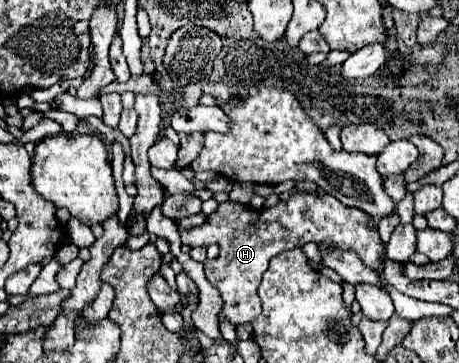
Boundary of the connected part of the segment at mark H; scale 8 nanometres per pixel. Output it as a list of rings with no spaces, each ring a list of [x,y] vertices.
[[[295,192],[287,202],[279,202],[267,210],[253,210],[245,204],[223,202],[219,210],[209,216],[203,226],[179,228],[179,220],[173,220],[177,232],[181,234],[181,242],[189,246],[211,246],[219,244],[221,254],[215,260],[205,260],[204,272],[207,280],[221,292],[223,310],[219,318],[227,318],[233,326],[251,322],[257,312],[261,312],[261,300],[257,296],[257,288],[261,276],[269,264],[269,260],[281,252],[301,248],[307,242],[331,242],[339,248],[351,248],[359,254],[359,258],[369,266],[377,268],[379,256],[383,252],[383,244],[377,232],[377,226],[371,218],[355,208],[347,208],[337,202],[333,196],[313,196]]]

